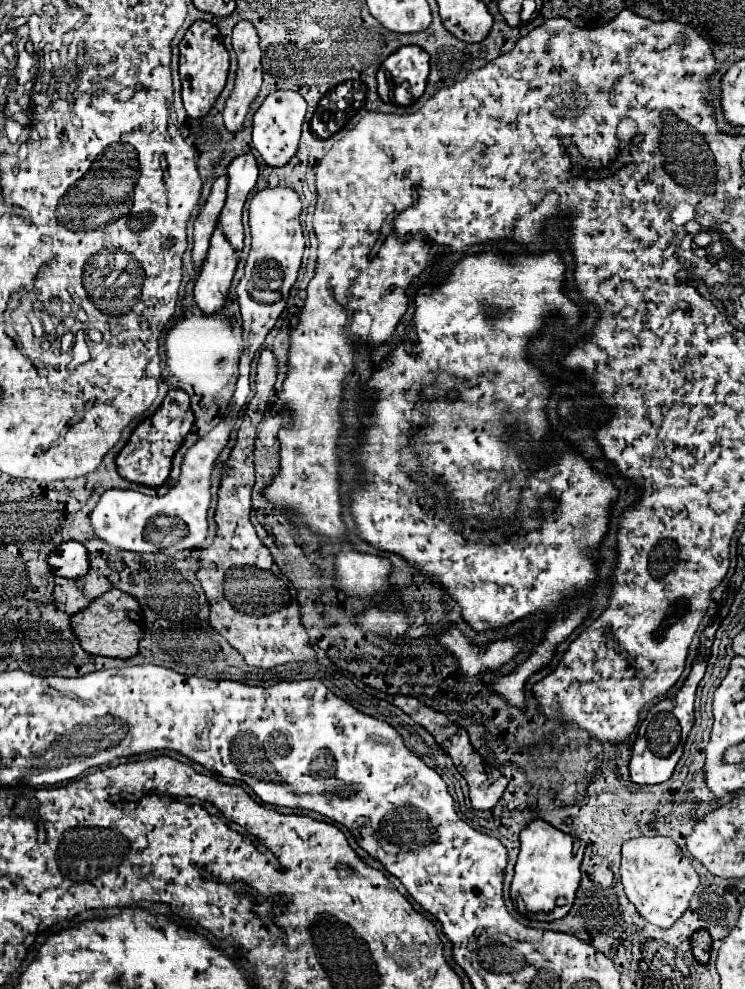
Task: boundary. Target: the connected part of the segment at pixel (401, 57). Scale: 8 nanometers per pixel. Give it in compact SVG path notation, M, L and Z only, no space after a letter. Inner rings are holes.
M416 45L394 51L378 71L378 95L386 103L412 105L426 87L430 55Z

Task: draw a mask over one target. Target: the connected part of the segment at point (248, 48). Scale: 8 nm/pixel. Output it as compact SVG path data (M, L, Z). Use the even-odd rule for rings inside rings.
M240 21L232 31L232 45L238 55L236 87L226 101L224 125L230 133L238 133L244 125L252 101L258 97L262 87L262 65L258 33L250 21Z

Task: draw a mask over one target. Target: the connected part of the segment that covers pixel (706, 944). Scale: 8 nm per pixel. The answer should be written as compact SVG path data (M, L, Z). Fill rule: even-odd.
M700 929L692 935L692 953L700 963L708 963L710 959L710 949L712 949L712 937L708 931Z

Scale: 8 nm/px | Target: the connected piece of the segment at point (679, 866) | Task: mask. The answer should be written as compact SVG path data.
M636 837L626 841L622 845L620 881L626 897L636 905L638 913L661 929L670 929L684 915L694 891L700 885L700 877L694 871L692 861L682 855L680 847L672 839L666 837Z

